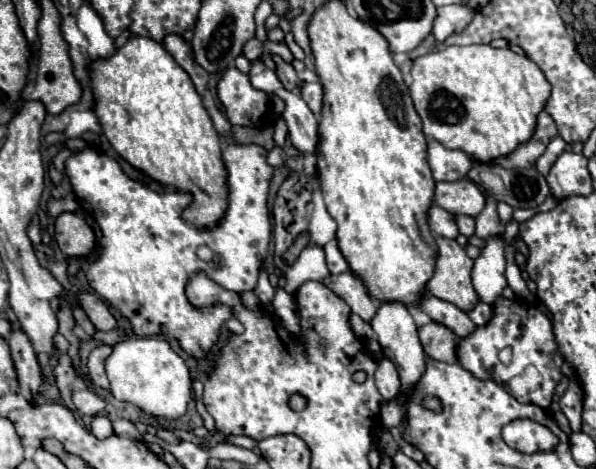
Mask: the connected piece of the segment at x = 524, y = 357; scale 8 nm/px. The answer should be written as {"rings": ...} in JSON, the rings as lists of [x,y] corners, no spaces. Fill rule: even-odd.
{"rings":[[[496,299],[496,303],[492,305],[494,313],[492,319],[488,321],[488,325],[478,327],[472,335],[468,335],[466,339],[460,341],[458,345],[458,361],[464,369],[472,371],[472,375],[476,375],[478,379],[492,379],[496,383],[508,383],[514,375],[520,375],[528,365],[534,365],[540,375],[542,375],[542,383],[538,391],[530,393],[530,401],[532,405],[538,405],[546,411],[550,411],[552,405],[552,397],[556,391],[556,385],[562,379],[562,351],[554,339],[554,331],[552,331],[552,321],[548,321],[548,317],[522,303],[522,301],[510,301],[510,299]],[[510,347],[512,349],[512,363],[510,365],[502,365],[498,359],[498,351]]]}

